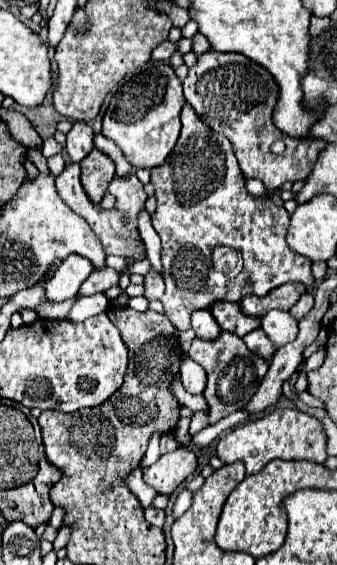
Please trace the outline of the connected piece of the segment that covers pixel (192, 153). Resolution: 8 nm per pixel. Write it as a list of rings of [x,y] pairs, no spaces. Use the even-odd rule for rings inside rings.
[[[188,102],[182,106],[180,120],[182,132],[174,150],[164,164],[152,168],[152,184],[156,188],[156,212],[152,214],[152,226],[162,240],[162,276],[166,292],[160,302],[164,304],[164,314],[182,332],[190,328],[190,314],[194,310],[208,310],[218,300],[240,302],[246,294],[266,296],[270,290],[286,282],[302,282],[306,288],[312,286],[312,262],[304,256],[294,256],[286,244],[290,214],[284,206],[276,206],[266,194],[248,194],[244,174],[240,172],[230,140],[208,128]],[[218,246],[234,250],[238,254],[238,264],[214,264],[214,248]]]

